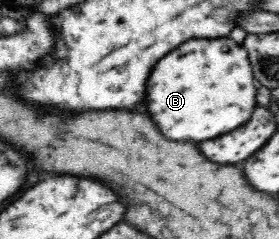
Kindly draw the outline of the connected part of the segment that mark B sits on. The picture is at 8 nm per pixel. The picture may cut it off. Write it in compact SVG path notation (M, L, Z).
M231 37L193 38L155 64L149 76L147 110L171 140L211 140L251 120L258 106L258 85L249 52L239 42Z

